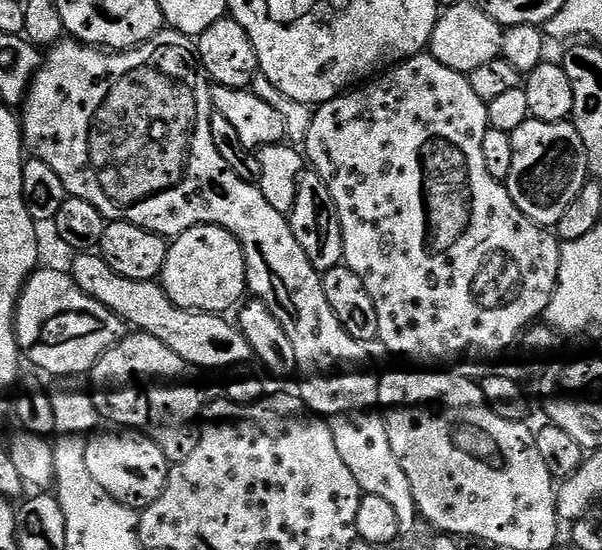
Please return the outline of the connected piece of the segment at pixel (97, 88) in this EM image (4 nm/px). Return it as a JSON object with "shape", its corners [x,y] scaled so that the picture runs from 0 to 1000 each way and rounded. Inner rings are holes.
{"shape":[[[272,55],[262,58],[254,69],[248,69],[239,80],[231,80],[226,87],[178,93],[136,80],[133,73],[123,69],[106,69],[96,80],[83,82],[80,95],[85,96],[80,102],[76,96],[70,104],[66,120],[58,131],[58,140],[51,144],[51,158],[45,164],[45,178],[35,191],[40,271],[56,289],[75,295],[75,302],[83,302],[96,316],[101,333],[108,336],[113,356],[141,360],[141,367],[154,367],[154,375],[161,375],[164,387],[179,404],[206,400],[221,411],[234,411],[241,418],[272,433],[289,433],[307,418],[336,407],[352,407],[380,418],[387,425],[387,433],[394,433],[394,440],[400,440],[404,449],[407,484],[410,485],[412,533],[422,544],[440,549],[440,556],[447,556],[453,578],[460,578],[460,585],[467,585],[467,600],[473,600],[473,607],[480,607],[480,622],[487,622],[487,636],[493,636],[493,684],[495,689],[503,689],[503,713],[500,711],[503,733],[523,755],[533,756],[543,765],[547,782],[553,789],[553,804],[560,804],[560,818],[566,824],[566,835],[573,838],[573,847],[580,847],[586,869],[593,869],[598,896],[640,905],[640,913],[648,913],[653,918],[653,927],[659,927],[664,969],[676,971],[676,967],[686,965],[689,945],[693,947],[686,884],[679,884],[679,869],[673,869],[673,855],[666,855],[666,840],[659,840],[659,833],[646,811],[643,776],[635,755],[626,747],[630,684],[625,678],[616,678],[616,662],[610,656],[611,635],[598,618],[580,615],[580,607],[573,607],[573,593],[566,593],[566,585],[560,585],[560,571],[553,571],[553,556],[547,556],[547,547],[540,542],[537,504],[513,476],[507,455],[500,455],[500,440],[493,440],[493,433],[487,433],[482,398],[472,387],[453,382],[453,375],[447,375],[447,367],[440,367],[440,353],[434,353],[429,335],[415,335],[400,324],[394,324],[394,316],[387,316],[387,309],[380,309],[380,295],[374,295],[374,287],[367,287],[367,280],[360,280],[360,265],[354,265],[354,244],[350,242],[352,155],[347,151],[336,122],[327,115],[327,87],[319,67],[302,65],[301,60],[289,55]]]}

